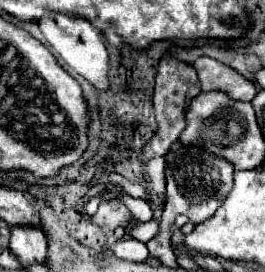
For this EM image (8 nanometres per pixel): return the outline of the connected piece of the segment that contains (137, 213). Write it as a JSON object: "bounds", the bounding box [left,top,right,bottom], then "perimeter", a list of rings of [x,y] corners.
{"bounds":[117,192,153,222],"perimeter":[[[118,192],[117,199],[126,205],[136,220],[140,222],[148,222],[153,219],[153,211],[146,201]]]}

